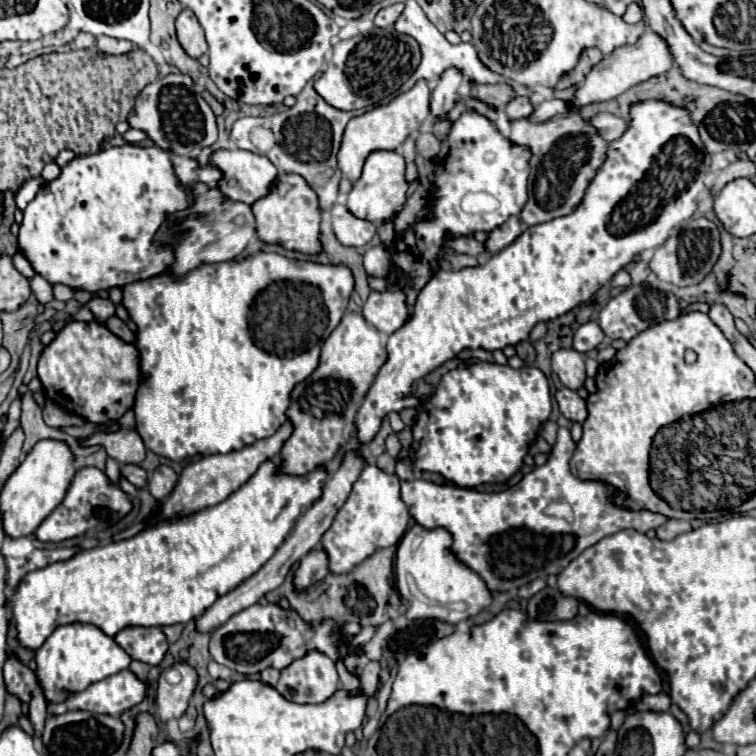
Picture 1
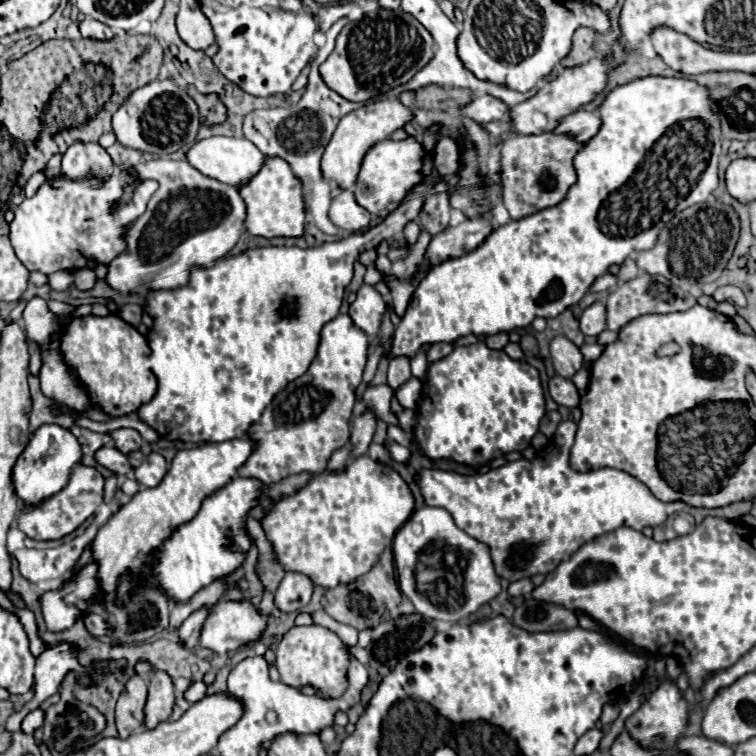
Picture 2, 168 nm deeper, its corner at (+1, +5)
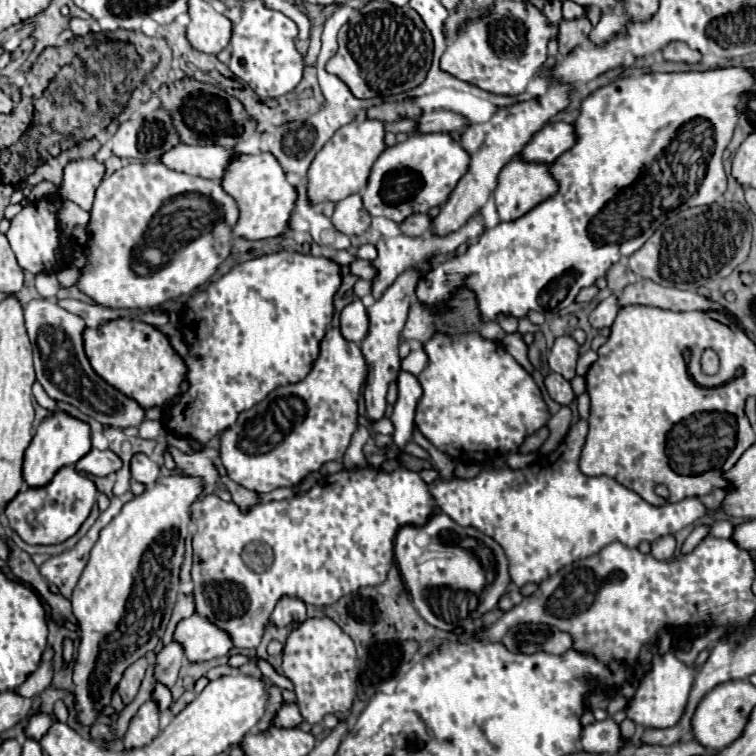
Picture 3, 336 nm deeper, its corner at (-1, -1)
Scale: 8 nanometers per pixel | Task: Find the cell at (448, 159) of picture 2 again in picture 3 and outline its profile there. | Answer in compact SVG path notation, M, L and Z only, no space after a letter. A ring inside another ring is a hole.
M414 134L378 156L362 192L362 202L372 216L384 216L402 224L410 214L442 206L466 174L468 162L466 150L450 134Z

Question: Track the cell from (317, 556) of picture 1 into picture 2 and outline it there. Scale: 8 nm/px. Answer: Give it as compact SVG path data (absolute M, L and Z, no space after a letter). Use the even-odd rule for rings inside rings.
M288 572L276 590L274 604L280 612L298 612L310 602L312 588L312 582L304 574Z

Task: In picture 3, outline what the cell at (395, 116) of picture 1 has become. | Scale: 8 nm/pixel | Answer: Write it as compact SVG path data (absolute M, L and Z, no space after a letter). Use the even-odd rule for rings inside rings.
M358 116L350 124L342 126L326 142L326 146L316 154L316 158L310 164L310 170L308 170L308 178L310 178L308 198L310 198L310 202L312 204L320 204L324 200L340 202L346 196L362 190L366 186L372 164L386 148L384 134L386 134L384 122L366 118L366 116Z

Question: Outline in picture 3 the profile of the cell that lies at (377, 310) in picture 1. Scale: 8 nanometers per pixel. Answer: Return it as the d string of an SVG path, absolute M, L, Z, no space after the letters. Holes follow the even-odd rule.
M354 298L340 314L340 330L346 340L360 344L370 328L370 320L366 314L366 306L360 298Z

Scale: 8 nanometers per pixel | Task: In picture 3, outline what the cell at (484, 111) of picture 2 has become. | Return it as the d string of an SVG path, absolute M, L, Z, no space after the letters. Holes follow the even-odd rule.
M432 110L424 112L418 120L418 132L454 132L470 126L470 120L462 114L454 114L448 110Z

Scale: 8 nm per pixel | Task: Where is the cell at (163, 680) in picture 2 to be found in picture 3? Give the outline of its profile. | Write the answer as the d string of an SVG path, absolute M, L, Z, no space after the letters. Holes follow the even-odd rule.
M150 698L148 702L144 702L140 706L138 714L132 718L128 732L124 736L124 746L126 748L140 748L140 746L150 744L160 732L158 720L160 720L158 702L154 698Z

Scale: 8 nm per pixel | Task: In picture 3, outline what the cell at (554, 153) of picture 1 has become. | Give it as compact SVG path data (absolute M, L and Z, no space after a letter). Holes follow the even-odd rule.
M520 156L510 160L498 174L498 188L496 188L496 208L504 222L514 222L522 218L522 214L530 212L536 204L552 198L558 192L558 182L550 174L550 164L526 162Z

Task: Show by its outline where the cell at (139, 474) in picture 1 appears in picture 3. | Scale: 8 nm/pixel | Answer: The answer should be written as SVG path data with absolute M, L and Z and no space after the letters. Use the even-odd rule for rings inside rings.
M90 450L84 458L76 462L76 470L92 476L110 476L122 468L122 460L112 450Z

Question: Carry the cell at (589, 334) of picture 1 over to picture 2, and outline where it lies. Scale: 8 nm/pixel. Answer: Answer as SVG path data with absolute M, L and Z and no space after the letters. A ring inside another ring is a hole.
M594 302L588 306L580 318L580 330L586 336L598 336L606 328L606 306L602 302Z

